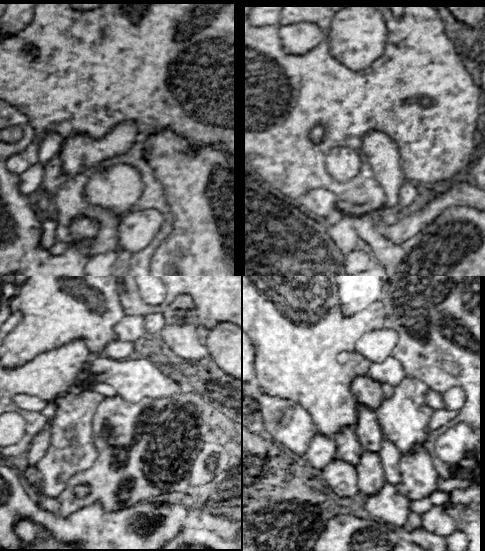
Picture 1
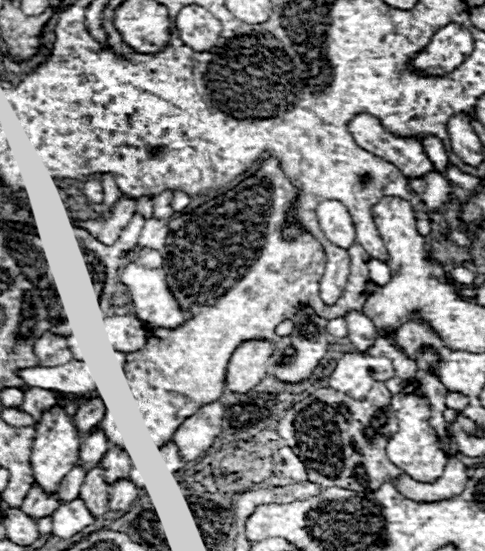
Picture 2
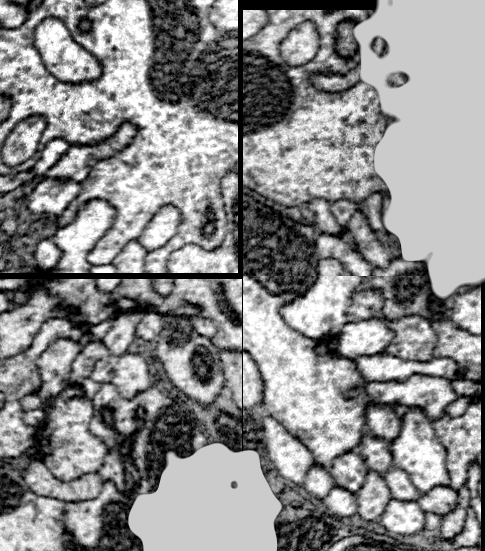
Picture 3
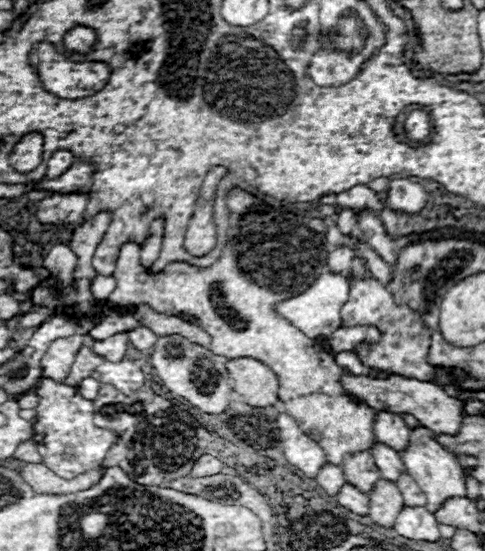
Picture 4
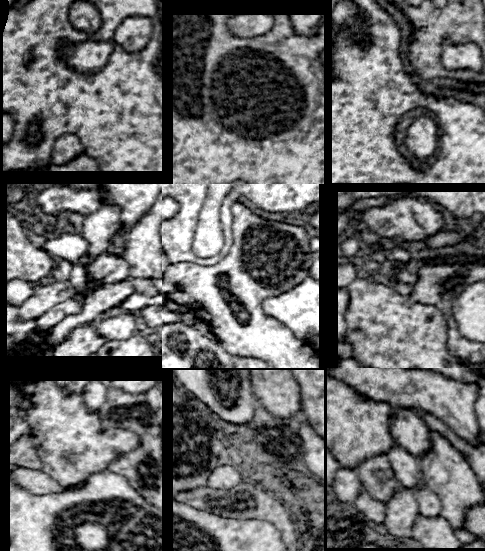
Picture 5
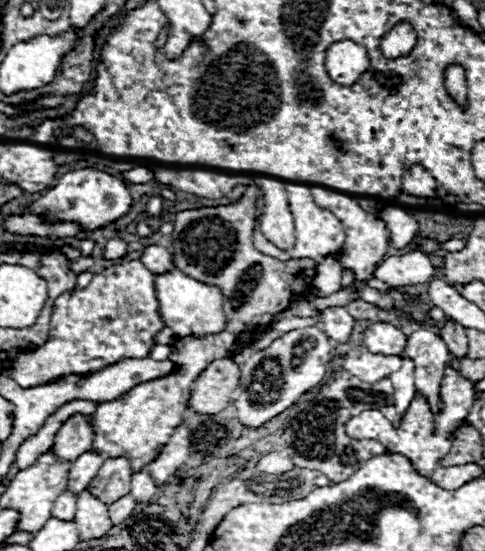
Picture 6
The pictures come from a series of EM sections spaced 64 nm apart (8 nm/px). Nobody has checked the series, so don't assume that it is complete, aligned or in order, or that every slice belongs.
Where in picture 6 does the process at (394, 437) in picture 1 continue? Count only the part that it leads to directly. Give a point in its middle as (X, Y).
(32, 492)

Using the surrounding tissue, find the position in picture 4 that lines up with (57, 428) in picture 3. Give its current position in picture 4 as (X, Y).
(59, 427)

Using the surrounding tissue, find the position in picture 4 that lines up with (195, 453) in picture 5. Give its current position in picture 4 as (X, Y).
(181, 446)

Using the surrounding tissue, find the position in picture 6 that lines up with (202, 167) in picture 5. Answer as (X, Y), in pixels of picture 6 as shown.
(298, 162)

